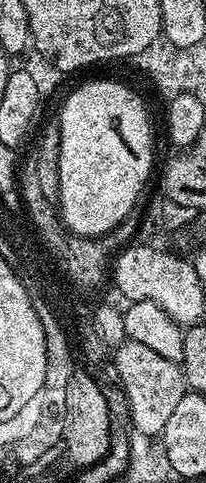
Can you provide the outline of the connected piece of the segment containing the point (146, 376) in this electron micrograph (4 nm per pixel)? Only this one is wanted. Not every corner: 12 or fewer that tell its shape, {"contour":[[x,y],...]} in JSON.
{"contour":[[126,339],[114,371],[139,436],[161,436],[188,393],[181,366]]}

